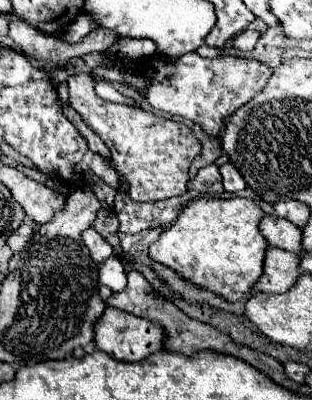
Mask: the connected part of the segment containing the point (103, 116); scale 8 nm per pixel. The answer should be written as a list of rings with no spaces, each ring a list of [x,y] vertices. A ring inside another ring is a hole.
[[[73,74],[67,78],[69,102],[83,116],[87,126],[99,134],[99,138],[111,150],[115,170],[127,184],[127,194],[135,202],[165,200],[181,196],[187,190],[187,172],[193,158],[201,152],[199,140],[193,138],[191,130],[173,120],[155,116],[141,108],[115,104],[95,94],[95,80],[87,74]]]

